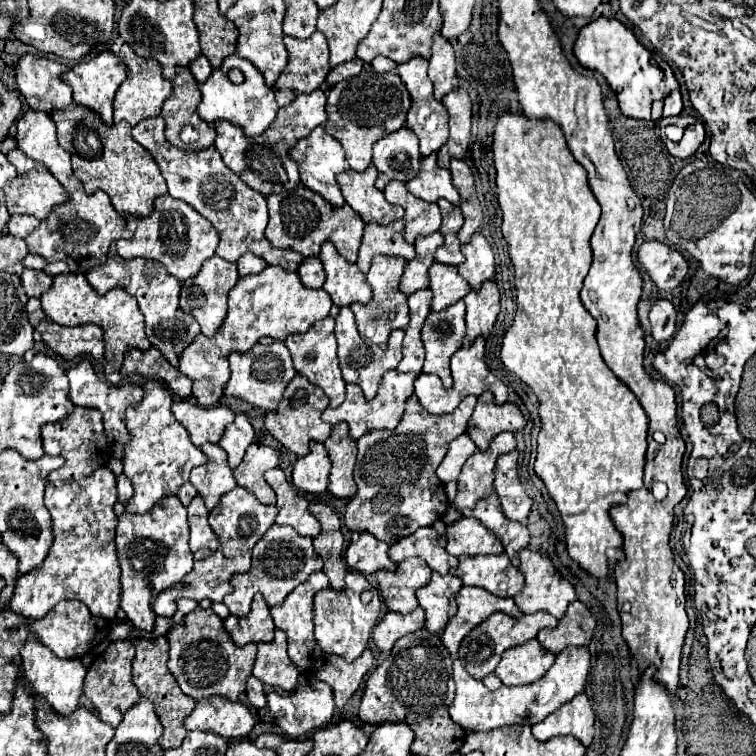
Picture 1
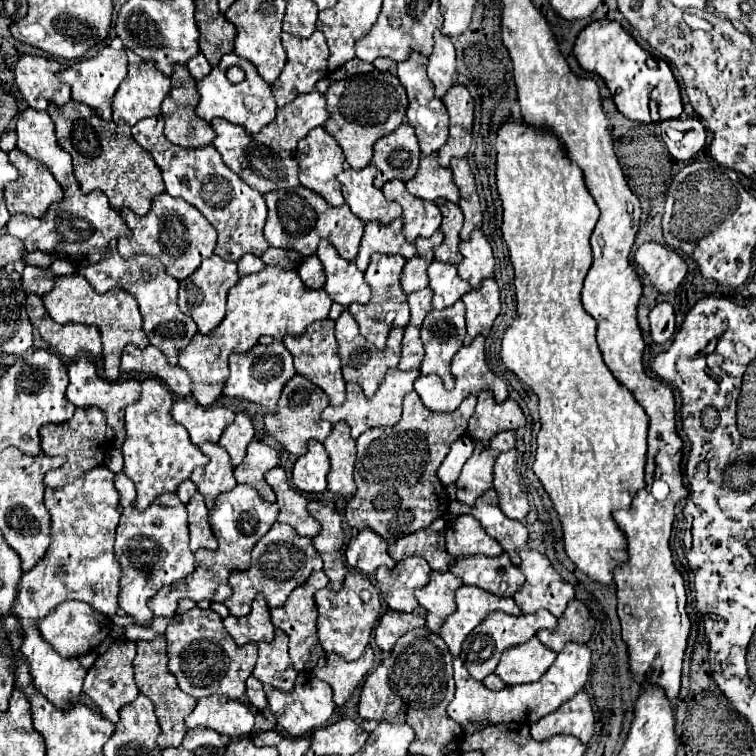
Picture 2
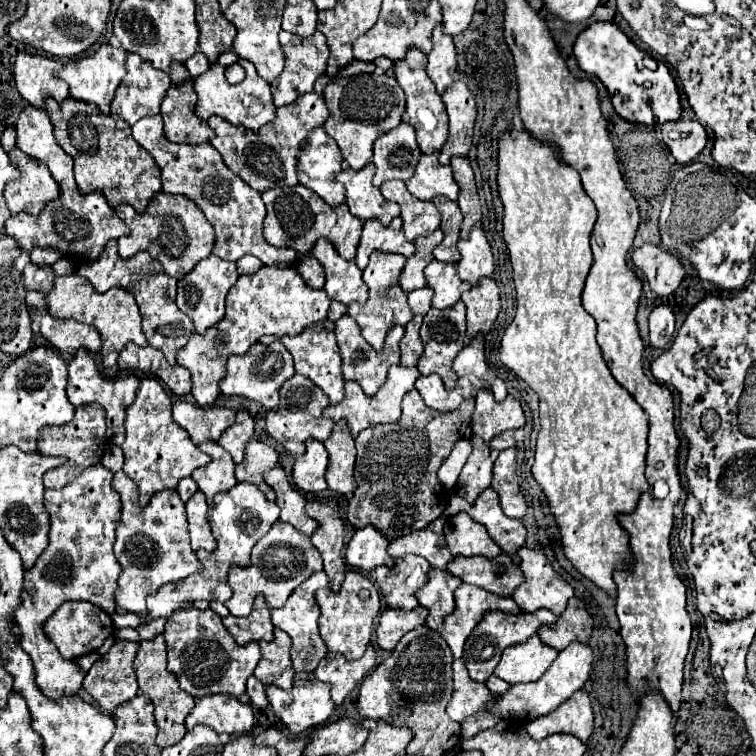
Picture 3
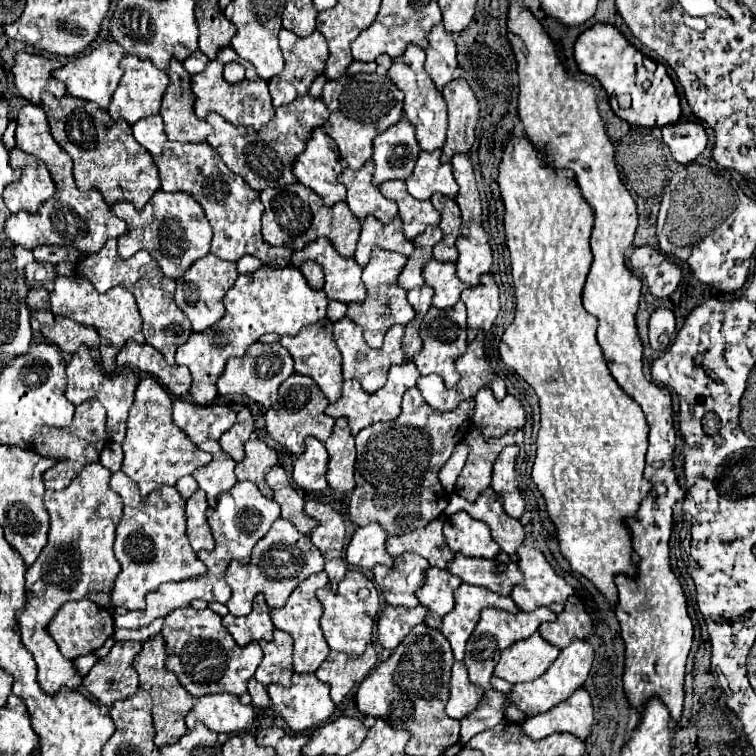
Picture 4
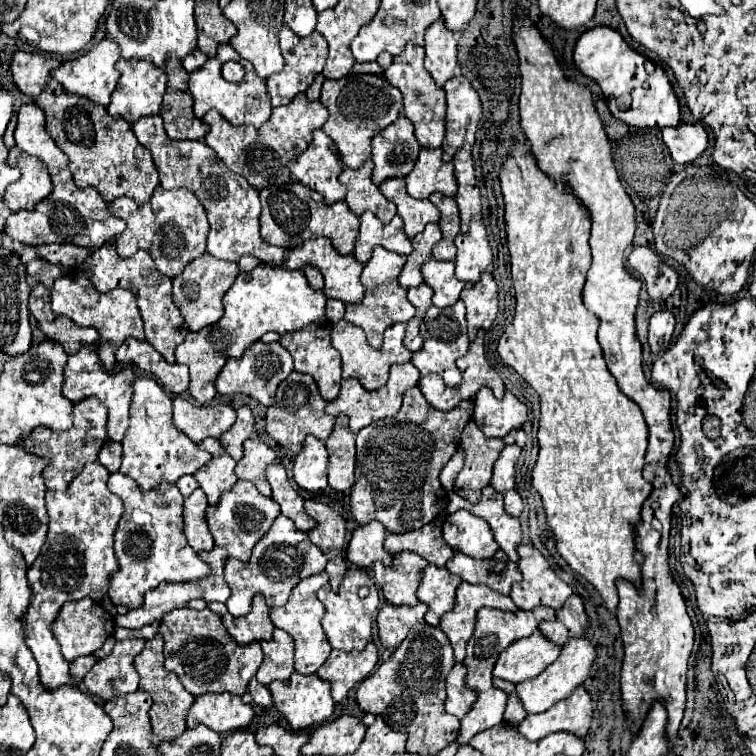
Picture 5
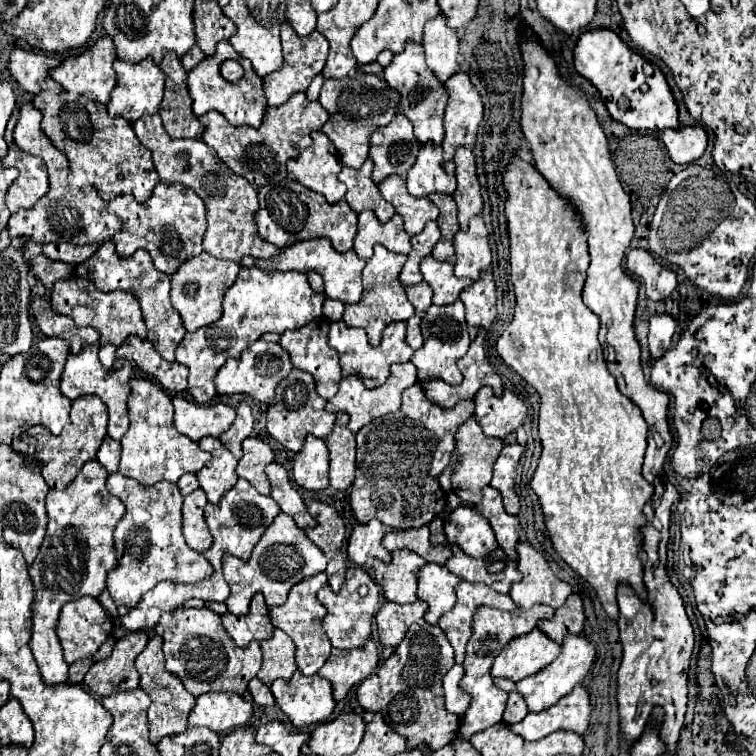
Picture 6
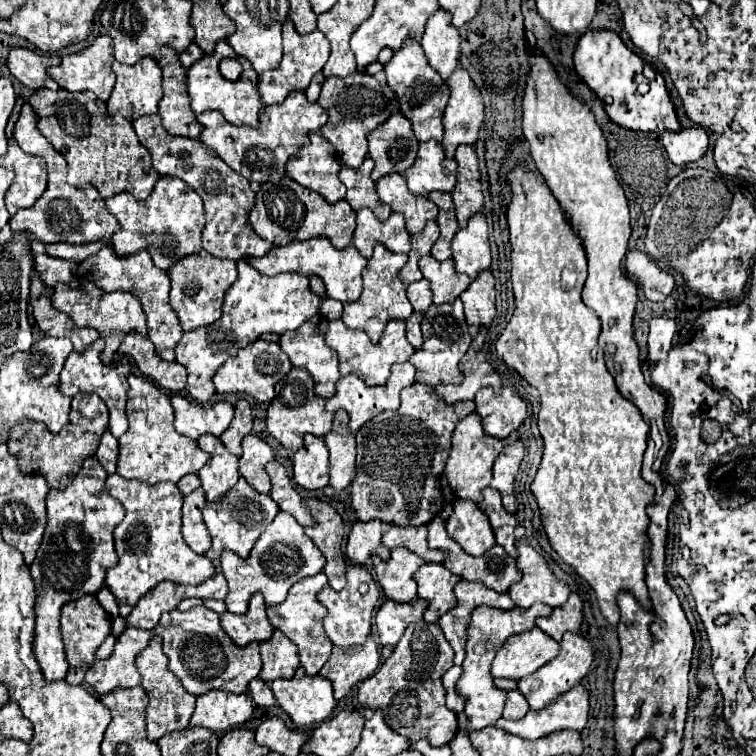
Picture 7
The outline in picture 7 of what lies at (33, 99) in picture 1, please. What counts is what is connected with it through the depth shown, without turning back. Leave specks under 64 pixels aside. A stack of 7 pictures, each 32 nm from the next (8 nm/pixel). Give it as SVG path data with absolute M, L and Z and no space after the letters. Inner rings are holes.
M16 46L8 52L6 58L6 66L10 70L10 74L22 82L28 88L52 88L56 90L58 84L46 74L46 68L60 64L58 56L52 54L44 54L44 52L34 52L22 46Z

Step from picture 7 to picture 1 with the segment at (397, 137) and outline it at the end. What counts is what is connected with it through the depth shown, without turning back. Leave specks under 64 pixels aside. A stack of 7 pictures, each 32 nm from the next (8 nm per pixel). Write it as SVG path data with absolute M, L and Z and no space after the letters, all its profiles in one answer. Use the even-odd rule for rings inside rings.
M400 128L374 144L372 164L378 168L376 188L382 190L390 180L408 182L420 170L420 152L416 134L410 128Z

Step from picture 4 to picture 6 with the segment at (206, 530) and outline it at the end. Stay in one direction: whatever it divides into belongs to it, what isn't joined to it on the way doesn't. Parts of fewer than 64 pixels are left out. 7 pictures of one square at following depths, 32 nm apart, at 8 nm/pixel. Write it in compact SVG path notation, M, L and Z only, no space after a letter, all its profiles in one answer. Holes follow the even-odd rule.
M198 488L184 498L184 508L182 508L184 538L188 546L200 554L212 546L212 536L204 522L204 506L206 506L206 496L204 496L204 490Z

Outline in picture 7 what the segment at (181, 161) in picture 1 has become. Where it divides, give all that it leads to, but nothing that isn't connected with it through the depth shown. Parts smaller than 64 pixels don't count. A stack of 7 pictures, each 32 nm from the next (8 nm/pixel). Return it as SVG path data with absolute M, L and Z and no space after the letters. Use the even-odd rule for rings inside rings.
M140 116L132 122L134 130L138 134L138 140L144 148L148 148L152 156L152 166L158 174L168 174L184 180L190 184L204 200L206 208L206 224L202 230L202 248L216 256L216 258L228 258L228 260L240 260L250 256L264 256L268 252L270 244L262 240L252 226L248 224L248 208L254 204L254 190L250 182L236 174L230 166L226 166L212 148L202 144L198 138L184 138L184 136L170 136L164 132L160 116Z

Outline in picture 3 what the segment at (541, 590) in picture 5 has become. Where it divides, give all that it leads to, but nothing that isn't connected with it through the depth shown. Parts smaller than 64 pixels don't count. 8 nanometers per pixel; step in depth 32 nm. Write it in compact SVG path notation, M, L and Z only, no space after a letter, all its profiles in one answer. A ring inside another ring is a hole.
M522 546L518 550L518 556L522 560L520 570L524 572L524 582L514 590L514 602L524 612L548 608L560 616L566 608L566 602L574 596L572 586L554 572L540 550Z

